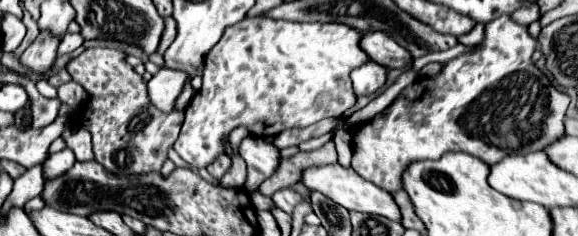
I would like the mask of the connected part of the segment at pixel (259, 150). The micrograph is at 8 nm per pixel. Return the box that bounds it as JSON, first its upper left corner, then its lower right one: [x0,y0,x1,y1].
[239,136,279,194]

